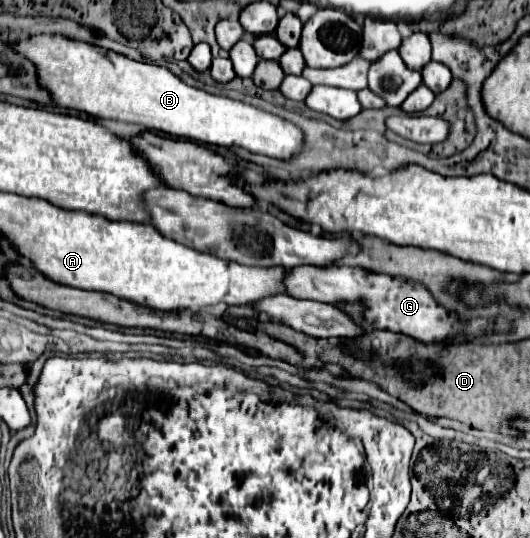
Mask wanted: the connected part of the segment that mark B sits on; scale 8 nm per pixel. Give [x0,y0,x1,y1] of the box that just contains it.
[18,35,306,159]

